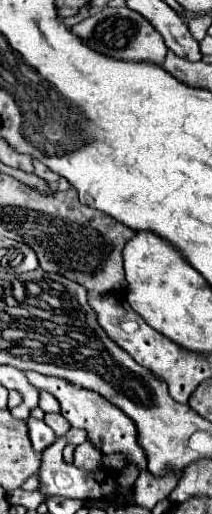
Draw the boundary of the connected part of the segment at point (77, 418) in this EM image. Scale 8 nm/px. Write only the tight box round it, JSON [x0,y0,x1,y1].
[24,372,146,472]

